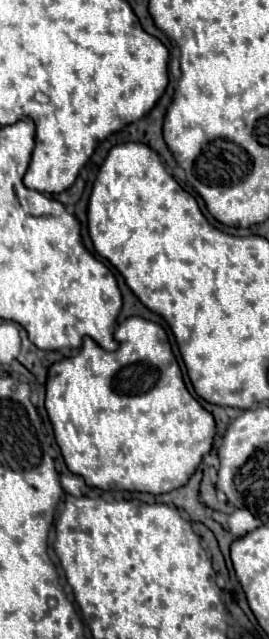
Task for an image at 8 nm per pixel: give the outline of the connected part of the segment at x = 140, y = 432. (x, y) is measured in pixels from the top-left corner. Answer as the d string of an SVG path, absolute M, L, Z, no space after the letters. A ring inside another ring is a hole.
M128 317L118 325L114 339L120 347L110 353L94 339L84 337L84 345L76 357L50 367L46 381L46 411L56 441L68 469L80 475L90 487L142 491L152 495L168 493L186 485L202 457L212 449L216 435L214 417L188 393L162 325L142 317Z

